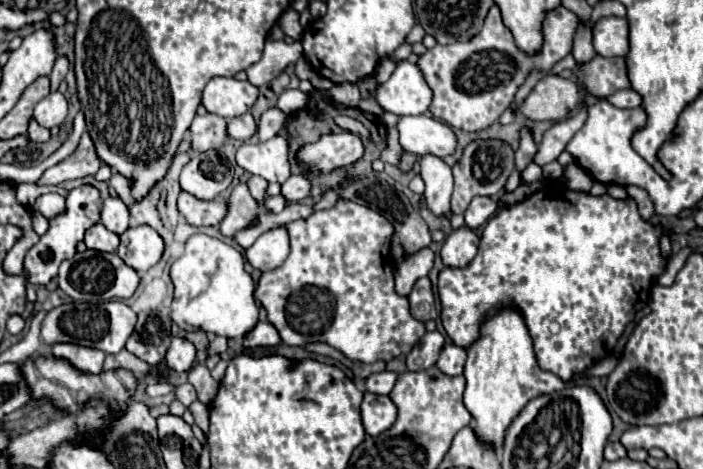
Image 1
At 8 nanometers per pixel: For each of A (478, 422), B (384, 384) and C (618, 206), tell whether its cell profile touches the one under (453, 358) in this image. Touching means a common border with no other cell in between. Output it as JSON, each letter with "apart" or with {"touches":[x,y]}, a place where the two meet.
{"A":{"touches":[464,363]},"B":"apart","C":{"touches":[459,346]}}

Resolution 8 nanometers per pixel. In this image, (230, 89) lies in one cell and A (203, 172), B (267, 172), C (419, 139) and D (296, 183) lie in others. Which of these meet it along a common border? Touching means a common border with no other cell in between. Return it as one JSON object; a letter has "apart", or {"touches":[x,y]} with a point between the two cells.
{"A":"apart","B":"apart","C":"apart","D":"apart"}

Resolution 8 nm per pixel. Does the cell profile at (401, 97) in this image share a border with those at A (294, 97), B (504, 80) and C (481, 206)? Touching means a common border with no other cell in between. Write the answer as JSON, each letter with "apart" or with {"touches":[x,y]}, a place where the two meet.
{"A":"apart","B":{"touches":[427,85]},"C":"apart"}

